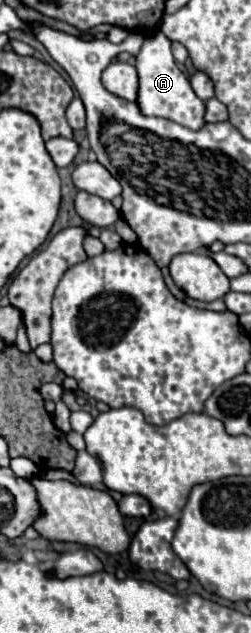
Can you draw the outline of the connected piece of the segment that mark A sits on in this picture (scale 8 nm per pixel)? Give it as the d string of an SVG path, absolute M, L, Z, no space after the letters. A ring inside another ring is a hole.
M158 32L156 36L148 36L144 40L142 50L136 56L136 70L138 70L138 78L140 78L138 106L140 106L142 114L166 118L166 120L178 122L182 126L188 126L192 130L198 130L204 126L204 102L194 94L190 80L176 66L172 52L170 52L170 40L162 32Z

